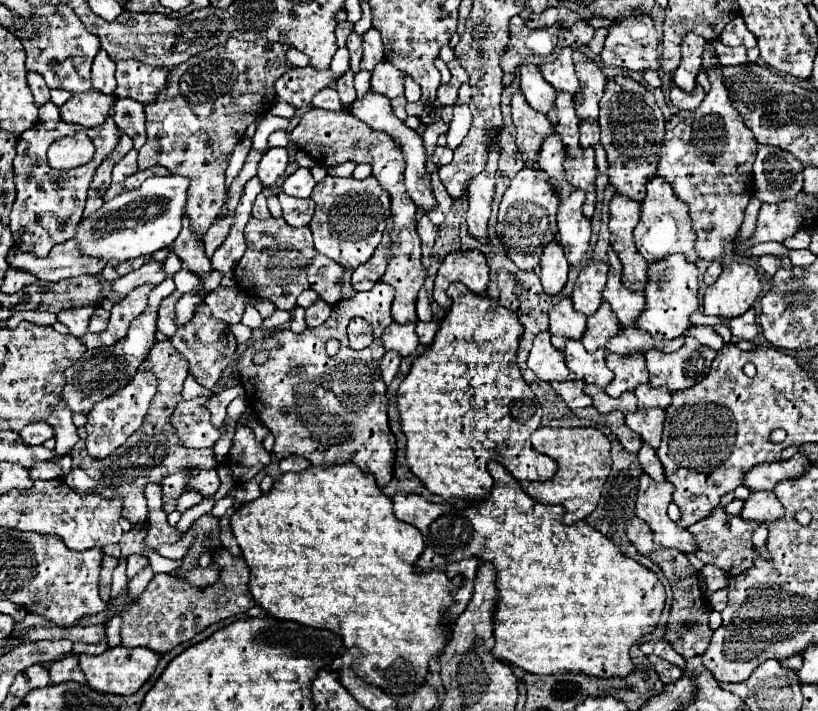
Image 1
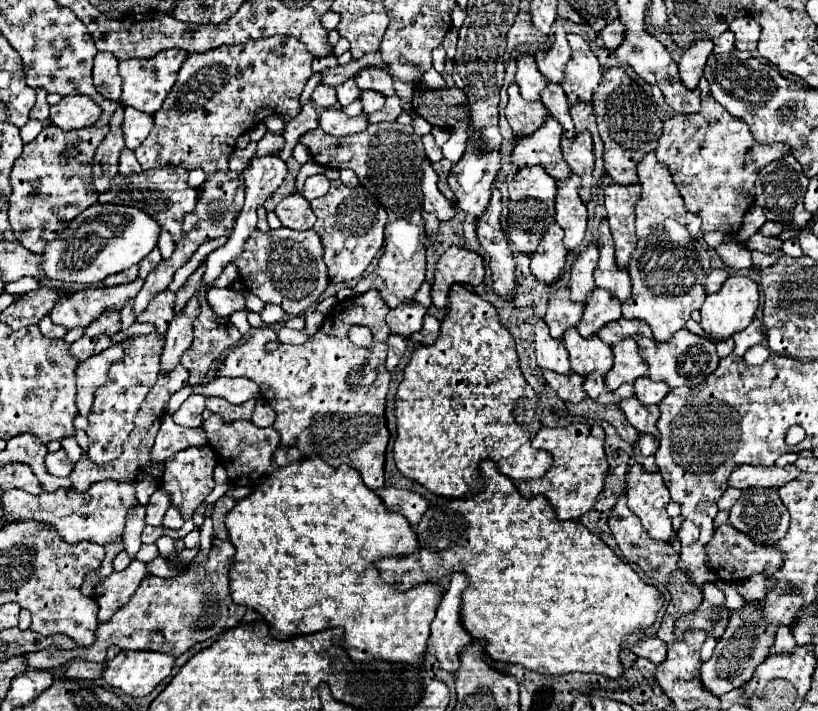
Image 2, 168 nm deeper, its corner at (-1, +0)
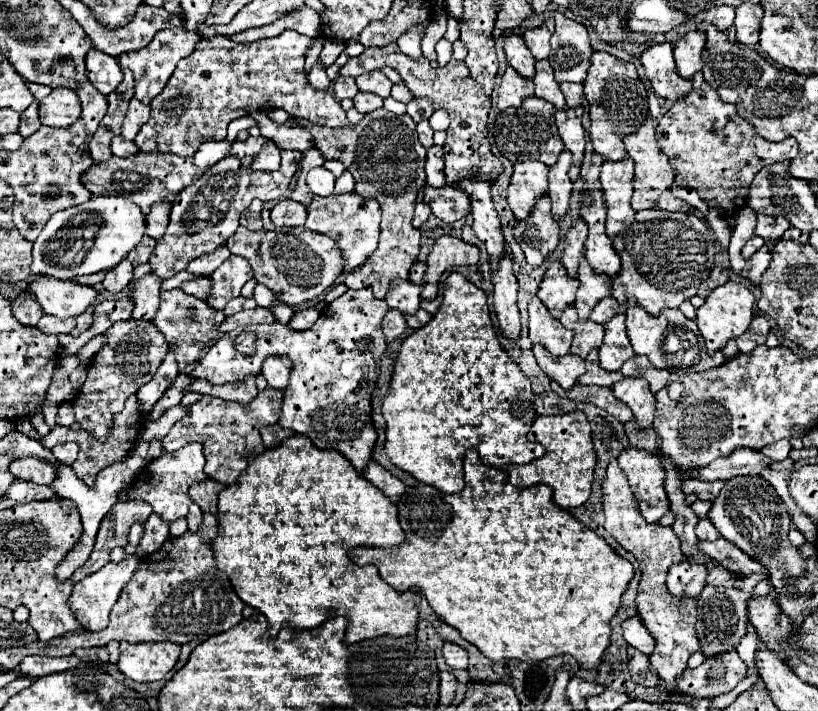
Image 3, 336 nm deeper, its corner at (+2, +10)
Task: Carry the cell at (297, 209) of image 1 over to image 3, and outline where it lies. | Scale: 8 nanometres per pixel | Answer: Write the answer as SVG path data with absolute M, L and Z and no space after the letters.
M282 198L270 210L270 218L272 218L276 228L304 226L304 222L306 222L306 206L292 200L292 198Z

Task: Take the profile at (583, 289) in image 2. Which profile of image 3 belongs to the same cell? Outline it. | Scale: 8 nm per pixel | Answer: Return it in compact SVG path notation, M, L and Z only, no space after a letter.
M576 220L570 232L566 234L566 246L564 246L564 256L562 256L562 264L570 278L576 278L578 262L584 256L586 238L588 238L588 226L584 224L584 220Z

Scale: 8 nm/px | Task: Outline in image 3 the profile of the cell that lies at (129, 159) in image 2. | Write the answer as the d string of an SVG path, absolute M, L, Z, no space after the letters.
M116 136L116 138L112 140L110 148L112 148L112 154L114 154L114 156L122 156L122 158L134 156L134 154L138 152L136 144L134 144L134 142L130 142L130 140L124 140L122 136Z

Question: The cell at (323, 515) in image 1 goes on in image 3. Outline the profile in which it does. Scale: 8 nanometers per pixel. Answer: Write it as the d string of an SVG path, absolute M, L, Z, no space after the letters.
M290 436L288 440L284 440L278 448L270 448L264 454L256 456L250 460L248 468L244 470L244 474L240 474L240 480L236 480L236 484L230 484L226 490L222 490L218 494L218 522L220 522L220 532L214 540L214 560L218 564L218 568L222 572L228 574L236 594L240 596L240 600L252 608L258 608L266 618L268 618L268 632L274 634L280 628L288 626L292 630L310 630L320 626L322 622L334 618L334 616L344 616L348 620L346 626L346 642L354 644L360 640L368 640L368 638L380 638L380 636L390 636L390 638L402 638L402 636L410 636L416 632L416 624L418 624L418 602L420 602L420 594L418 592L398 592L392 586L388 586L380 574L376 566L358 566L350 560L350 550L365 547L383 547L391 548L398 546L406 540L404 530L400 528L400 520L398 520L398 510L396 506L390 502L390 498L386 498L376 486L372 486L362 474L358 474L350 460L346 456L342 456L336 450L320 450L316 448L308 436Z

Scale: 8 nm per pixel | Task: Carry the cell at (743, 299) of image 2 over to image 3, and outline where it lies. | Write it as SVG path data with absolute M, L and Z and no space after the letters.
M728 280L726 284L714 288L714 292L698 308L698 316L696 316L696 324L706 342L708 352L720 350L730 338L736 338L748 330L748 324L752 320L752 306L754 306L754 294L740 282Z

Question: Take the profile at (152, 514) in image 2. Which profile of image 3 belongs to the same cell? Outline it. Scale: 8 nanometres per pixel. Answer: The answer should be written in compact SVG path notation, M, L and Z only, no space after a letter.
M128 500L128 502L116 502L112 510L104 516L94 550L90 558L72 574L72 582L80 582L84 576L98 572L104 564L110 562L110 552L116 546L126 546L128 536L126 532L136 520L146 520L152 514L152 506L144 500Z

